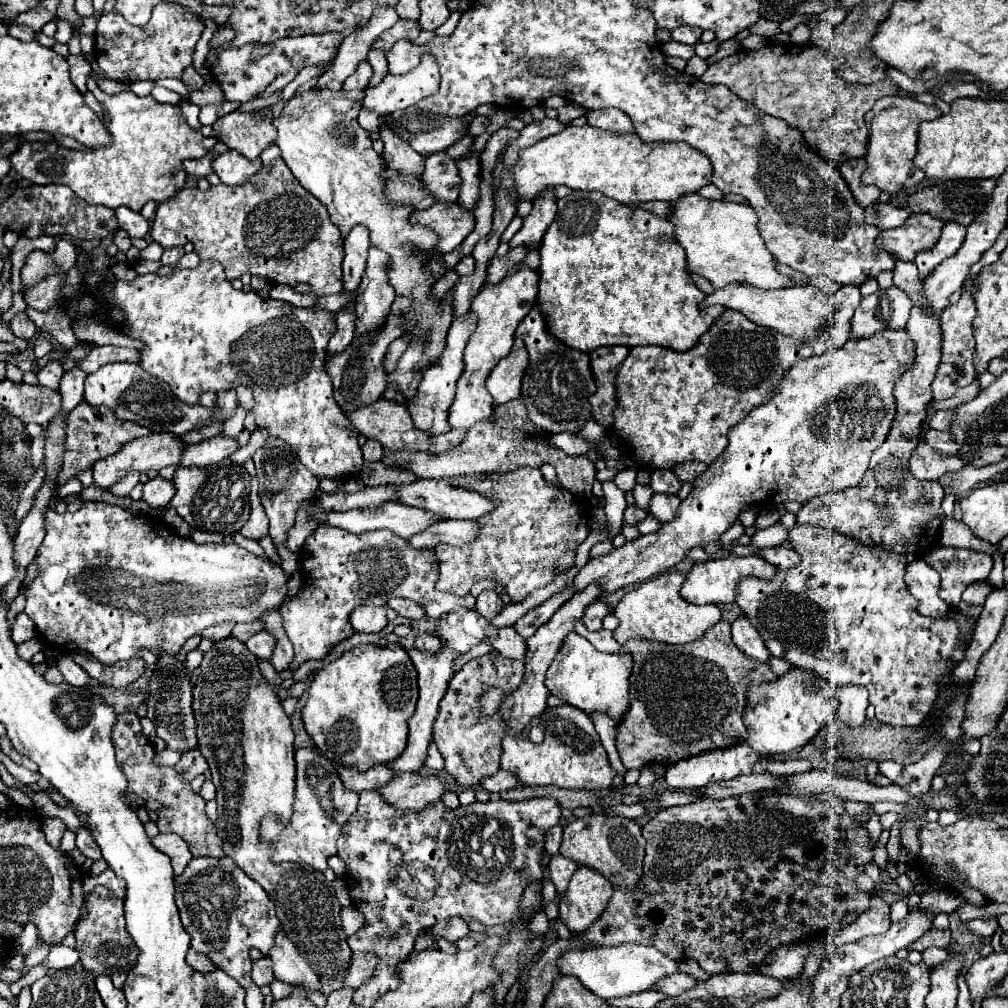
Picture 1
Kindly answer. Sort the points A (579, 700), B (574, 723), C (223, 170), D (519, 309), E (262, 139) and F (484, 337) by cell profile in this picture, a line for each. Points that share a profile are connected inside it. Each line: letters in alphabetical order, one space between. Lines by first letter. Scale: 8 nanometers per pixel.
A
B
C
D F
E

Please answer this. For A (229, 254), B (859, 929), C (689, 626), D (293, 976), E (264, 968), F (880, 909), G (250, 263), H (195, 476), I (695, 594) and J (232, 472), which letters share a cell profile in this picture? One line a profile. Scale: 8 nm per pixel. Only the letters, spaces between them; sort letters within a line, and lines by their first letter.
A G
B F
C
D
E
H J
I

